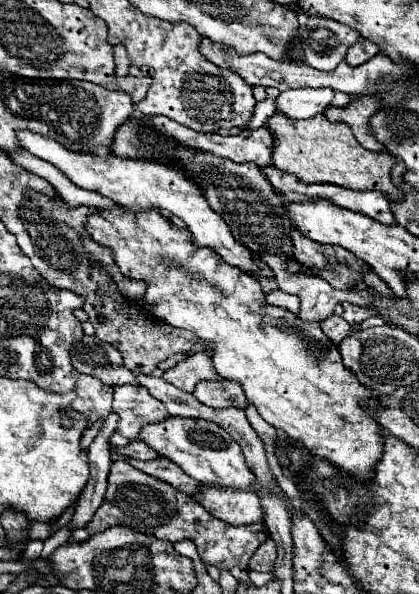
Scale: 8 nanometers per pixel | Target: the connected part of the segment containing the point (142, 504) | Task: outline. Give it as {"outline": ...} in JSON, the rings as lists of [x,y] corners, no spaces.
{"outline":[[[128,461],[112,463],[104,503],[98,507],[92,521],[86,525],[86,531],[90,535],[94,535],[98,531],[108,529],[110,525],[134,527],[134,529],[150,533],[158,539],[166,539],[170,543],[176,543],[182,539],[192,539],[198,547],[202,561],[212,563],[216,567],[226,567],[226,569],[232,569],[232,567],[248,569],[248,559],[258,549],[258,545],[268,539],[268,531],[266,531],[264,523],[236,527],[226,521],[220,521],[214,515],[210,515],[192,497],[184,495],[182,491],[170,487],[168,483],[164,483],[156,477],[150,477],[150,475],[138,471]]]}

